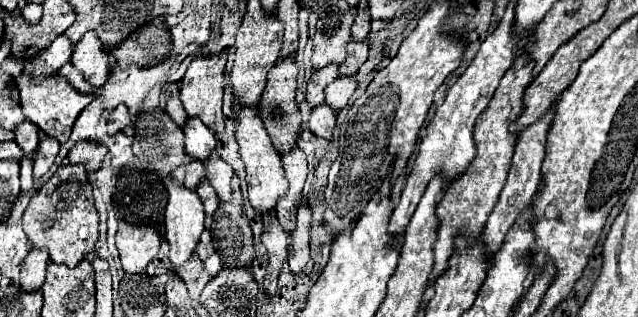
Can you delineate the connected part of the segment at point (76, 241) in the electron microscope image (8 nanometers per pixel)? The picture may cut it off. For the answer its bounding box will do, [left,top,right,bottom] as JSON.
[23,165,99,267]

